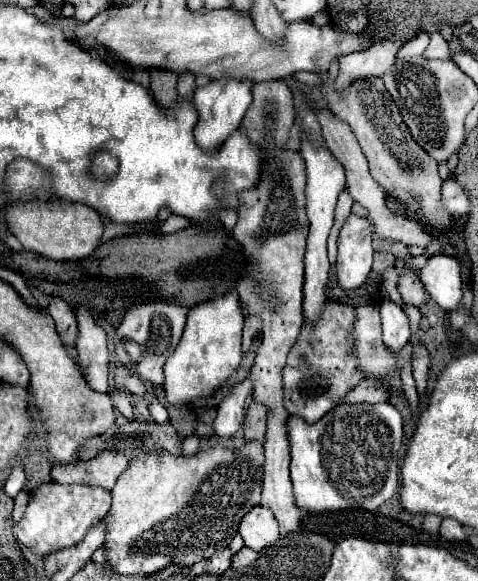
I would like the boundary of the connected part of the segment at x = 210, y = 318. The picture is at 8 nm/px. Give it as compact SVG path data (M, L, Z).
M233 292L199 302L189 310L183 336L173 356L165 362L165 392L169 404L189 404L195 398L207 396L235 372L241 362L243 322L239 296Z

